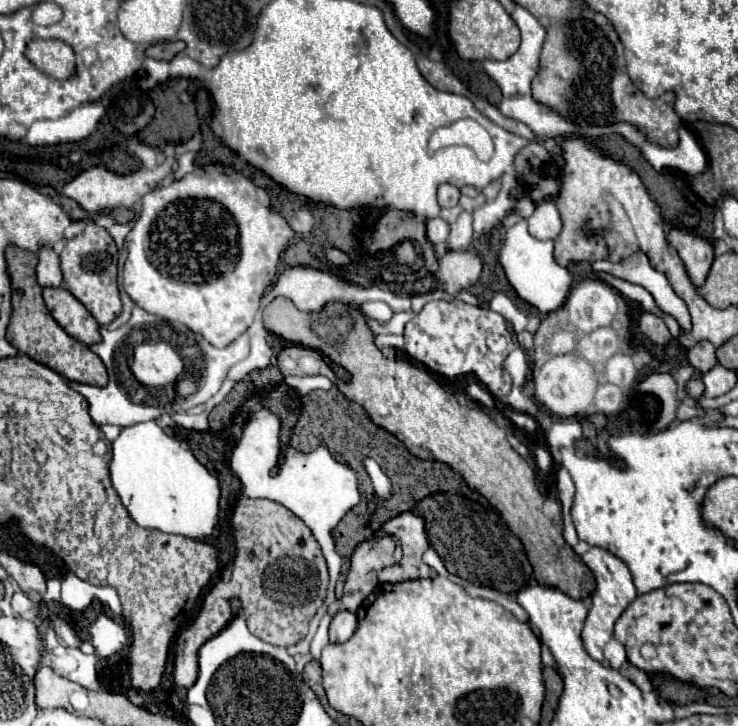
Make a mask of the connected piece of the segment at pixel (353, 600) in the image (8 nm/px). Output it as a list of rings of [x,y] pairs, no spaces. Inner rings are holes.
[[[382,537],[382,539],[368,539],[360,543],[352,555],[352,567],[344,585],[344,603],[340,603],[340,609],[356,611],[360,603],[376,589],[378,585],[378,571],[392,565],[392,553],[394,553],[394,539]]]

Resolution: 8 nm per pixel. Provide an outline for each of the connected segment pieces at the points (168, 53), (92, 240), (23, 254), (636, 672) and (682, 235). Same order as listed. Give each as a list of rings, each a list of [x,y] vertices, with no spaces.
[[[168,41],[168,43],[158,43],[158,45],[152,45],[146,49],[146,57],[152,57],[152,59],[174,59],[178,53],[182,53],[186,49],[186,43],[182,41]]]
[[[94,221],[86,223],[86,229],[80,235],[66,241],[60,253],[64,287],[94,315],[94,319],[100,325],[112,323],[122,311],[116,285],[116,263],[118,263],[118,249],[114,239],[106,229],[98,227]]]
[[[8,247],[6,249],[6,261],[8,261],[10,277],[12,277],[12,309],[14,309],[10,325],[8,325],[8,335],[6,335],[8,341],[18,351],[22,351],[28,357],[32,357],[34,361],[50,367],[52,371],[60,373],[68,381],[104,387],[108,383],[104,363],[98,359],[98,355],[94,355],[90,351],[90,347],[86,347],[84,343],[70,337],[52,319],[50,311],[46,309],[46,305],[42,301],[42,287],[38,287],[36,271],[34,271],[36,263],[38,263],[38,255],[24,251],[24,249],[18,249],[18,247]]]
[[[626,661],[626,663],[620,667],[620,671],[622,671],[622,675],[626,675],[640,691],[652,691],[652,683],[650,683],[648,675],[646,675],[642,669],[638,669],[638,667],[634,667],[632,663]]]
[[[670,229],[668,245],[672,249],[676,249],[676,253],[680,255],[692,285],[696,285],[696,287],[704,285],[706,275],[714,261],[712,245],[706,239],[696,237],[686,229]]]

